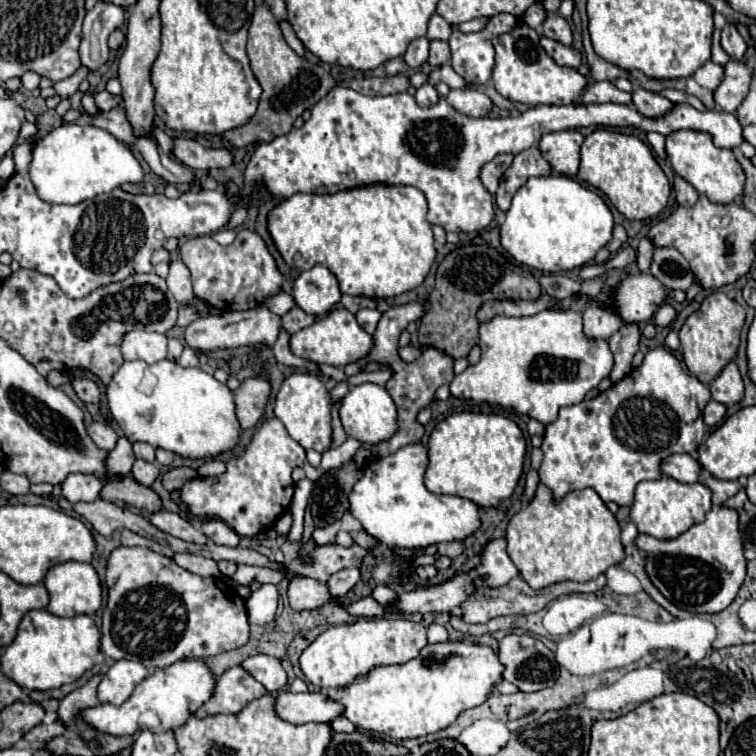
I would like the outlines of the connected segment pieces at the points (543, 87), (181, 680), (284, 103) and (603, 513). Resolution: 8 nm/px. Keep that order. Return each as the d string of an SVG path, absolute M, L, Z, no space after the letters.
M518 21L512 31L494 37L492 45L496 49L492 83L494 89L510 101L526 105L546 105L546 103L570 105L574 103L574 99L580 97L582 89L586 87L586 77L582 77L576 69L556 65L554 59L546 55L546 51L540 47L540 35L524 21Z
M202 659L176 661L174 665L158 669L154 675L146 677L120 707L100 703L96 707L82 709L80 719L108 735L136 735L142 729L148 729L152 733L164 733L170 729L174 731L176 727L182 727L186 719L192 717L194 711L210 699L212 691L214 677Z
M260 5L254 11L248 35L248 59L252 73L262 87L262 95L258 101L258 111L254 113L254 117L250 117L246 125L222 133L222 139L228 141L232 147L246 147L250 143L268 143L280 135L286 135L294 127L294 121L306 109L314 107L324 95L328 95L332 87L342 85L348 87L348 83L334 79L320 65L312 65L292 51L282 37L276 17L270 13L266 5Z
M538 485L534 499L522 511L518 511L506 529L508 541L508 555L518 567L520 575L532 589L544 589L552 583L560 581L590 581L604 573L608 567L618 565L624 559L624 547L620 543L620 527L616 517L608 511L604 501L598 497L594 489L580 489L564 495L562 499L554 501L552 491L546 485Z

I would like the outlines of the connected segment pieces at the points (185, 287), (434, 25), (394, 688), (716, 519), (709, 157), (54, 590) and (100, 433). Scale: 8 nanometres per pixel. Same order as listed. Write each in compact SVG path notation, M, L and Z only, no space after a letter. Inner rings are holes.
M182 261L170 263L170 273L166 277L166 283L168 283L168 289L174 293L178 303L188 303L194 297L190 271L188 271L188 267L184 267Z
M432 15L430 23L428 23L428 33L426 33L426 37L428 37L430 41L434 41L434 39L438 39L438 41L448 41L450 35L452 35L450 23L446 23L440 15Z
M436 643L426 645L420 655L404 665L380 665L372 671L358 675L348 687L334 689L328 699L336 699L336 703L344 705L344 717L356 725L356 729L364 731L376 731L384 733L390 739L412 739L422 737L428 733L436 733L456 721L456 717L470 709L478 707L486 701L492 687L502 681L502 665L498 661L498 655L486 647L486 645L474 645L474 643Z
M730 507L708 511L702 523L692 525L676 539L656 539L652 535L638 533L636 547L646 557L646 573L654 587L670 603L690 613L724 611L734 601L746 577L746 559L738 531L738 513ZM706 567L710 569L710 573L706 573ZM712 569L718 569L720 577L710 577L714 575Z
M674 131L666 135L666 155L676 175L686 179L698 193L704 193L712 203L734 203L744 189L744 173L730 149L718 149L708 133Z
M66 561L50 567L50 571L44 577L44 585L50 595L48 611L58 617L74 617L74 615L94 615L102 603L102 587L100 579L90 563L80 561Z
M92 423L92 425L88 425L88 435L104 451L114 449L114 445L118 441L116 433L108 425L104 425L104 423Z

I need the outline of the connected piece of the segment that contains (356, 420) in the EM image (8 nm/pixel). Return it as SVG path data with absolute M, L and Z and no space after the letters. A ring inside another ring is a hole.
M362 383L352 387L340 403L340 419L344 425L346 435L356 437L362 443L376 445L384 439L390 439L396 431L396 407L392 397L388 395L386 387L376 383Z

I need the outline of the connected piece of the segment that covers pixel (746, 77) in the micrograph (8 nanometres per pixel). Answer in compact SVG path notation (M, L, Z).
M732 59L730 63L724 65L724 77L718 89L714 89L714 101L718 109L734 113L738 105L744 101L748 95L748 85L752 77L752 67Z

